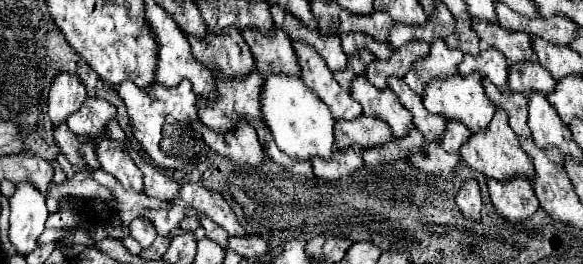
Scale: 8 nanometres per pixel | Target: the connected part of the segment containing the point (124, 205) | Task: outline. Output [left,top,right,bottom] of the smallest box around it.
[91,169,171,225]

